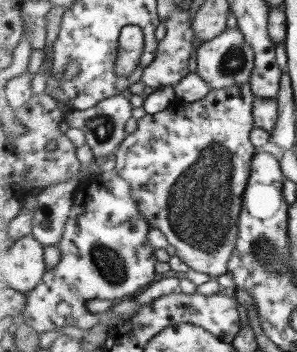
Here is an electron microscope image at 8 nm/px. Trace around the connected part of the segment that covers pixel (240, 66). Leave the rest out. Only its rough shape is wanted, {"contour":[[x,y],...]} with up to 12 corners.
{"contour":[[240,27],[199,46],[196,73],[212,90],[251,81],[254,48]]}

